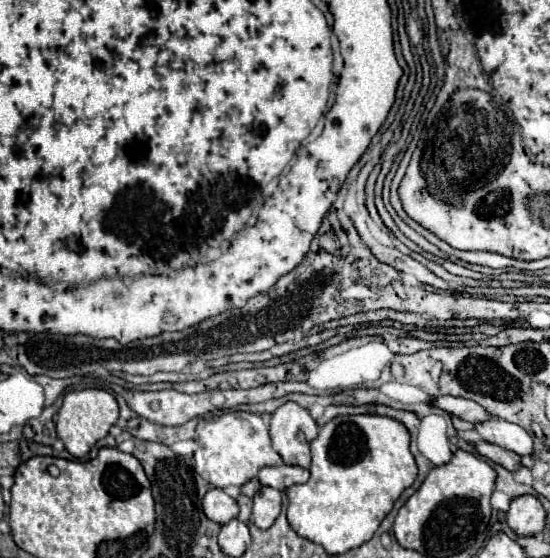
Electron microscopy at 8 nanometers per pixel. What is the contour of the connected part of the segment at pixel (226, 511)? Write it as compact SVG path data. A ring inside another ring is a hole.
M211 488L203 498L203 512L209 520L217 524L227 524L239 514L239 506L235 498L227 496L221 488Z

